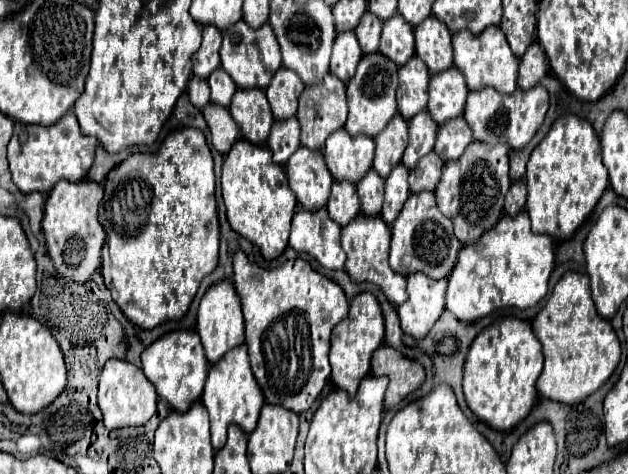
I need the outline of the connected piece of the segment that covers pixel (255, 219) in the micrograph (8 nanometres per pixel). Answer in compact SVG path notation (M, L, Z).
M239 139L225 155L221 187L227 207L227 219L233 231L257 245L267 261L277 259L287 247L289 225L297 209L297 201L287 185L285 169L273 161L273 153L269 153L267 147L259 147L245 139Z

